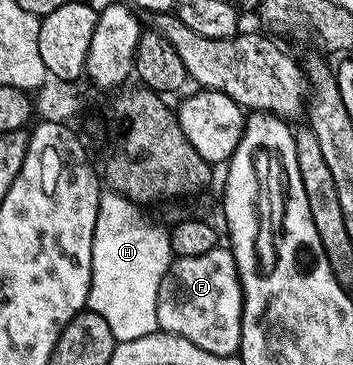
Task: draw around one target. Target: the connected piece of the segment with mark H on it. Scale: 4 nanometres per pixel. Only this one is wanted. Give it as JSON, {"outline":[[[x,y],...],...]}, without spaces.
{"outline":[[[103,192],[99,195],[86,309],[105,319],[116,342],[137,340],[159,330],[157,292],[173,261],[170,233],[154,226],[139,210],[142,209],[124,194]]]}

